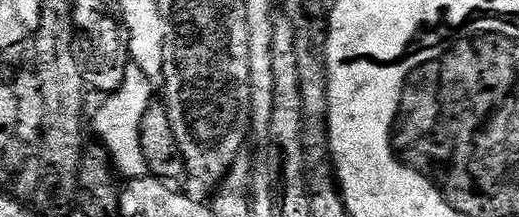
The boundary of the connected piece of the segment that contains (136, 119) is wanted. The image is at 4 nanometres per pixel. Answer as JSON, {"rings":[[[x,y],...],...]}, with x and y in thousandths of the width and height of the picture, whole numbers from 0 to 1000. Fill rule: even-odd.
{"rings":[[[258,290],[247,295],[245,341],[237,369],[237,392],[224,429],[212,433],[204,452],[206,465],[183,521],[183,613],[191,627],[189,664],[202,691],[208,728],[218,747],[220,774],[239,797],[239,820],[281,816],[285,811],[283,756],[279,751],[279,714],[272,696],[272,530],[279,530],[279,512],[291,488],[295,461],[295,378],[279,346],[279,327],[272,327],[272,309],[264,309]]]}

